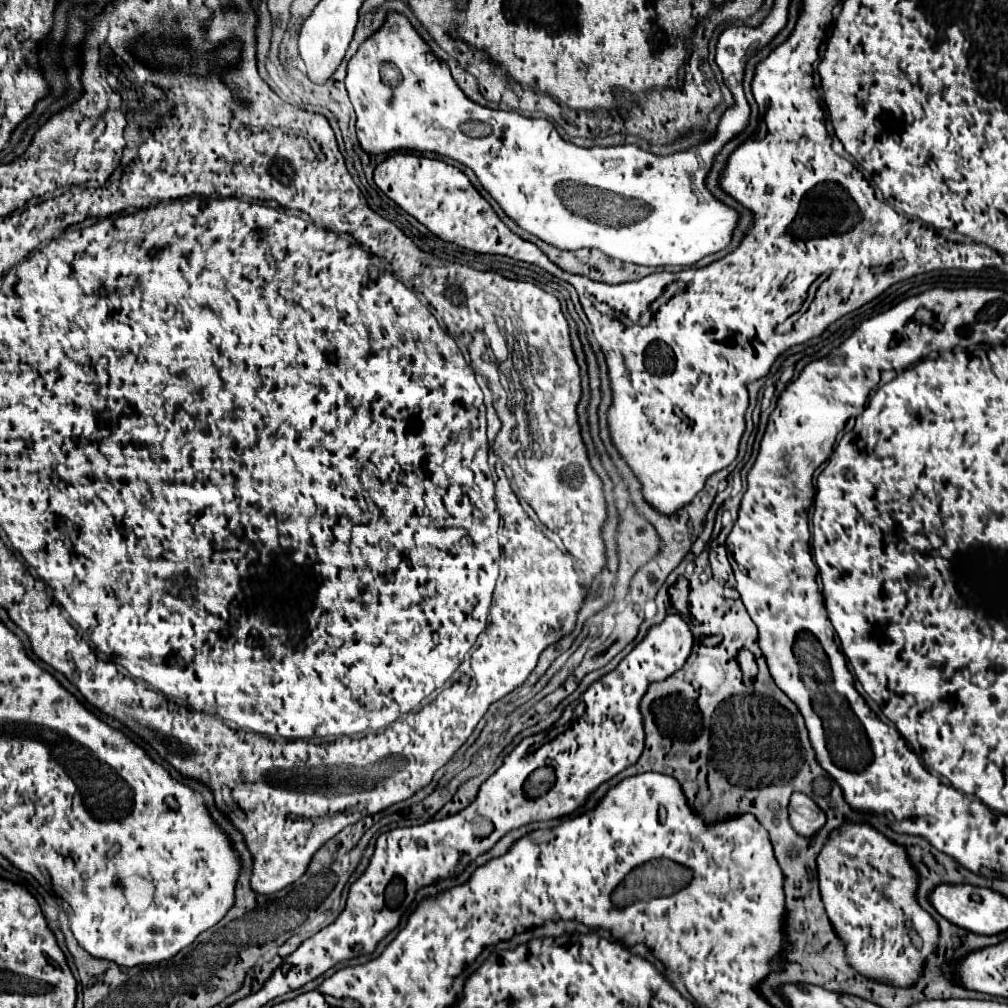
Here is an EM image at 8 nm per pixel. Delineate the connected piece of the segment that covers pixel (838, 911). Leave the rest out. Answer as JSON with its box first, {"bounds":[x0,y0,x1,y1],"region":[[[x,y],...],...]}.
{"bounds":[817,822,939,986],"region":[[[847,822],[841,830],[833,832],[831,838],[825,842],[817,860],[817,868],[819,868],[821,896],[837,936],[847,944],[849,964],[863,976],[875,978],[879,982],[889,982],[895,986],[913,984],[921,974],[925,956],[937,944],[939,928],[935,920],[915,900],[917,872],[909,864],[903,846],[895,846],[883,834],[879,834],[875,828],[867,824],[861,826]]]}

